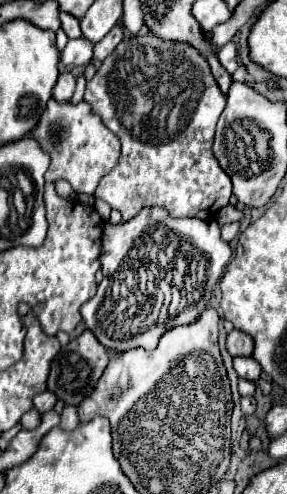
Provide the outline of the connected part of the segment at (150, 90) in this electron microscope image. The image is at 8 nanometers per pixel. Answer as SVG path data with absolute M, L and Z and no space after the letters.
M145 33L145 35L135 35L129 37L125 41L121 41L115 51L103 61L103 65L97 69L95 77L91 81L87 81L87 89L85 89L85 101L91 105L91 111L95 115L99 115L103 119L103 123L121 139L121 157L117 161L117 167L111 169L99 183L95 197L107 201L113 209L119 209L123 213L123 221L133 219L143 207L163 207L169 211L171 217L199 217L199 219L211 219L219 213L219 209L223 209L229 203L231 197L231 179L229 175L219 167L211 145L213 145L213 135L215 135L215 125L219 115L225 109L225 95L221 93L217 81L211 75L209 63L205 61L205 57L201 57L201 53L197 53L197 49L193 49L191 45L183 45L179 41L161 41L157 39L153 33Z

